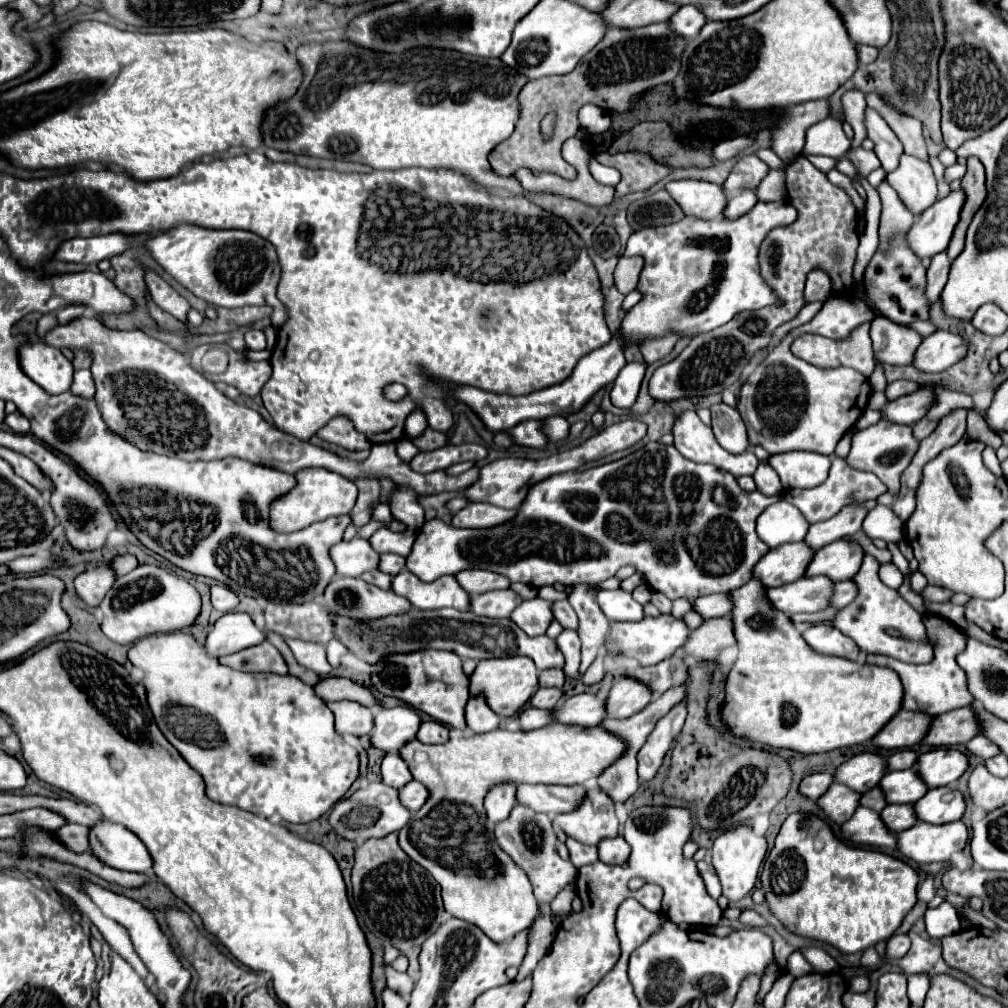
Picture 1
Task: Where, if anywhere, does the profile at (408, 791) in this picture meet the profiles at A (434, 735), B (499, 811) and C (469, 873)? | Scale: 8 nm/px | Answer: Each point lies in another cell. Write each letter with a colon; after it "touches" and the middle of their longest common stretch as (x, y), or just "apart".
A: apart
B: apart
C: touches (428, 793)

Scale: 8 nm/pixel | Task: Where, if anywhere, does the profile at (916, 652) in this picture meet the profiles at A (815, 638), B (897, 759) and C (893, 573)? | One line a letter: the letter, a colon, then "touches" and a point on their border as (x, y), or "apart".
A: touches (847, 635)
B: apart
C: touches (883, 582)

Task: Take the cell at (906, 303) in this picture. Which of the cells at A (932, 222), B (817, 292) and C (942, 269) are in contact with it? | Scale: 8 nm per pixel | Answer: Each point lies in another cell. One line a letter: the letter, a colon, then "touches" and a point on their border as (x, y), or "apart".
A: touches (911, 247)
B: apart
C: touches (925, 287)

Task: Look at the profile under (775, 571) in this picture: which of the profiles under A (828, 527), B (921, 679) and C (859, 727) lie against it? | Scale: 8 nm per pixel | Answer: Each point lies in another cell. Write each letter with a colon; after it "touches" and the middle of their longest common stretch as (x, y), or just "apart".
A: touches (809, 545)
B: apart
C: touches (761, 581)

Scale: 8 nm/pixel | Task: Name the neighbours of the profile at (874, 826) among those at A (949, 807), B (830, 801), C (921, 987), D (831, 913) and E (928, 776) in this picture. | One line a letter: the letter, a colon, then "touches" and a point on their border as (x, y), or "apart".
A: apart
B: touches (851, 816)
C: apart
D: touches (859, 844)
E: apart

